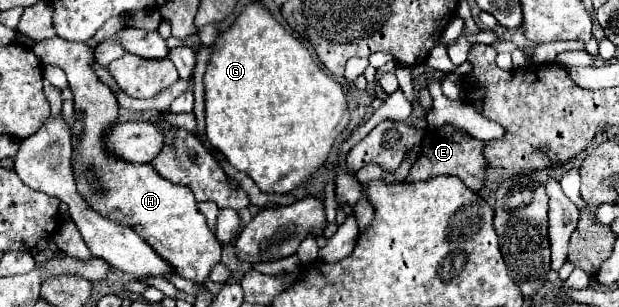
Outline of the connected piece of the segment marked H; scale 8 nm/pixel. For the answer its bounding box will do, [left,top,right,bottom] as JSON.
[31,37,221,285]

